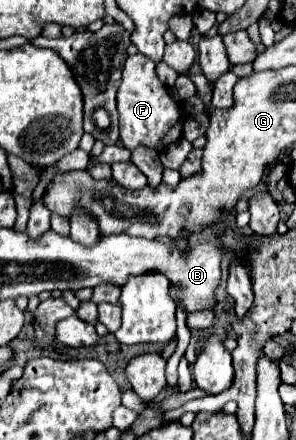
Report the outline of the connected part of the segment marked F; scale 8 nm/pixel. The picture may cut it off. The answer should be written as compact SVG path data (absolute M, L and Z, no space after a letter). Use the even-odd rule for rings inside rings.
M144 54L126 58L122 70L122 84L118 88L118 112L120 112L120 142L134 150L136 146L148 146L162 152L168 144L182 138L184 110L168 94L168 86L156 76L156 62Z

